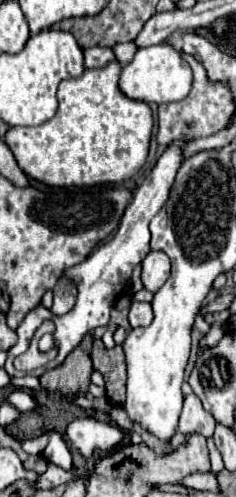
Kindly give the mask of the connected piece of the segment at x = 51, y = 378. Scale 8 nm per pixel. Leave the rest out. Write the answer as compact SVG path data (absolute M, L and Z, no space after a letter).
M83 337L83 341L67 355L67 359L59 367L49 369L41 375L41 385L49 391L59 391L61 395L85 393L93 373L91 345L93 337Z

